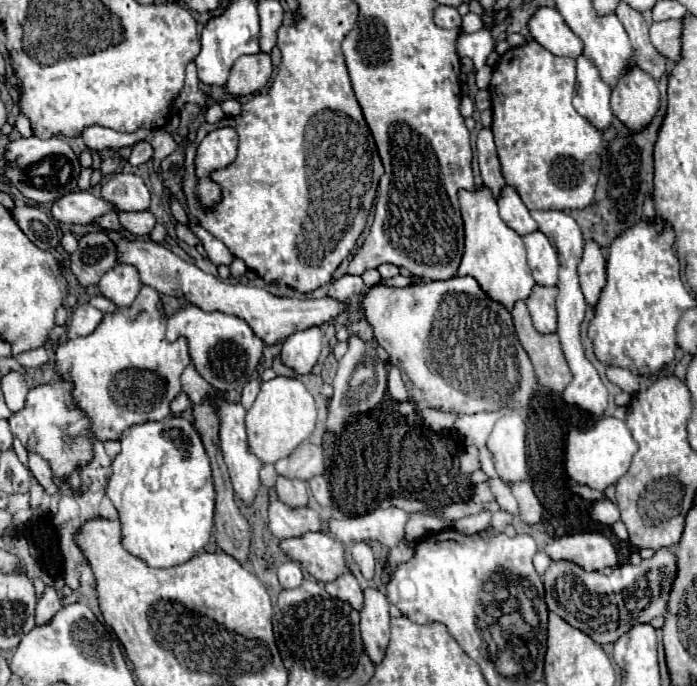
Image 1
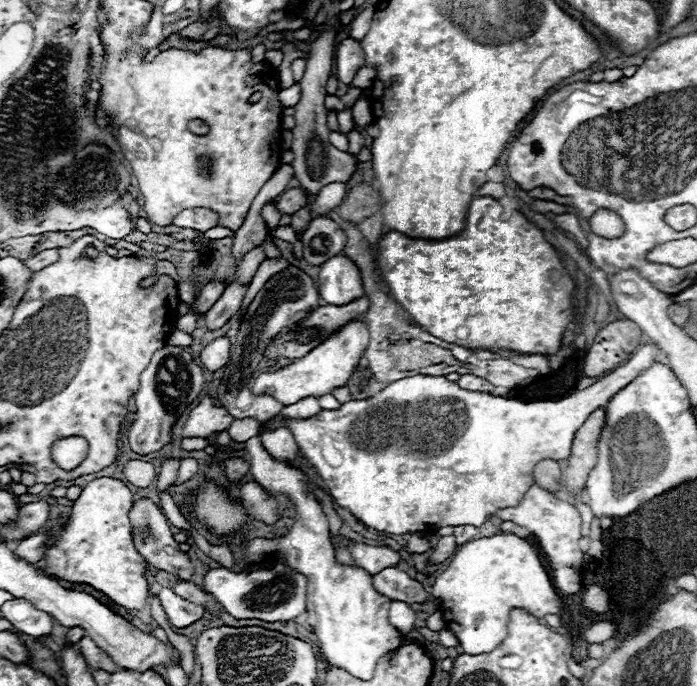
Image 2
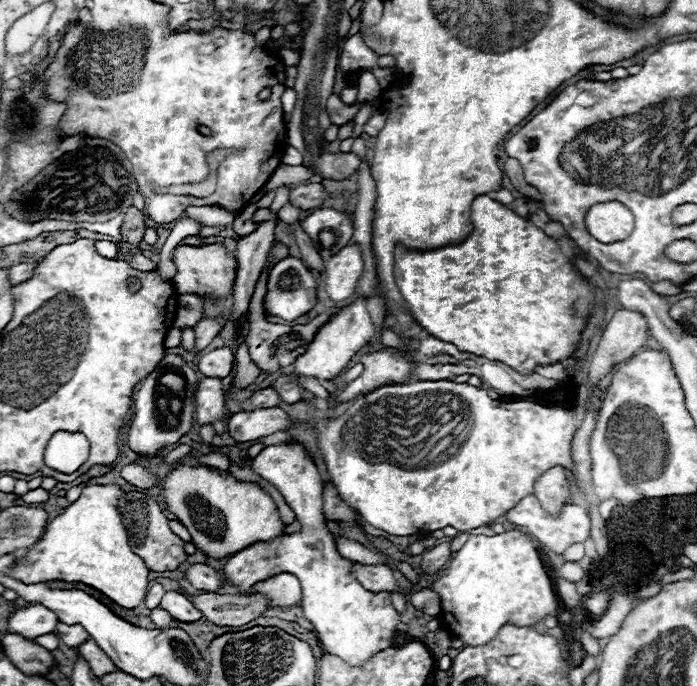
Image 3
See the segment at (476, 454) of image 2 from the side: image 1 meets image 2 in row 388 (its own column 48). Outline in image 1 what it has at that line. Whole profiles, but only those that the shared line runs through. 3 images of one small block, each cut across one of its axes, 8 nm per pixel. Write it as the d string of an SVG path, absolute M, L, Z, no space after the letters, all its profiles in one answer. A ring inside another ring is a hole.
M60 378L54 384L38 384L28 390L22 410L8 418L12 434L24 444L28 452L42 456L52 470L54 482L66 484L70 474L94 458L94 434L90 430L88 416L74 404L72 382ZM46 586L44 592L38 598L38 606L36 606L36 624L46 624L50 622L50 618L62 608L58 590L54 586Z

